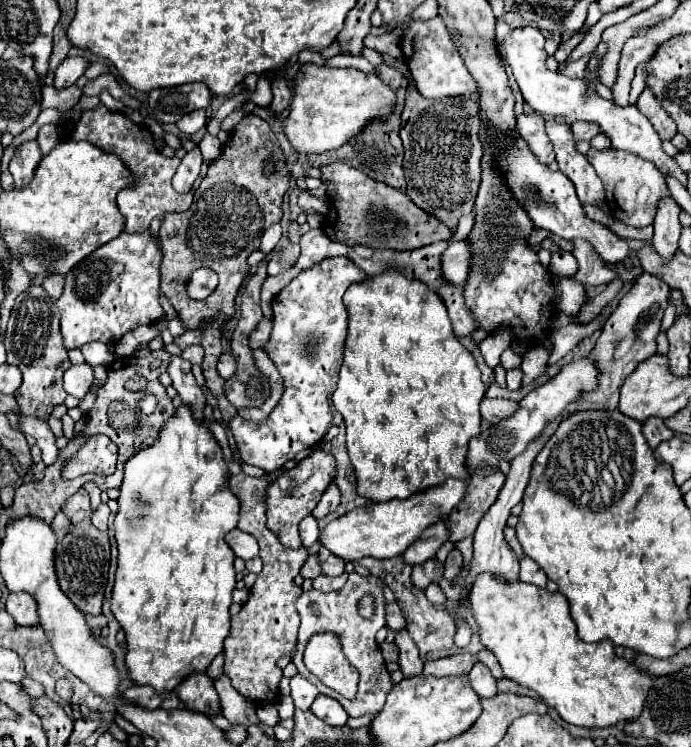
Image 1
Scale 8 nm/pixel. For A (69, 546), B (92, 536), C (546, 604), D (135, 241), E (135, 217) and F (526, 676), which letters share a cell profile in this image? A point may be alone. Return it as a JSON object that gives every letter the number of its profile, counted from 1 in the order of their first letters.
{"A":1,"B":1,"C":2,"D":3,"E":4,"F":2}

